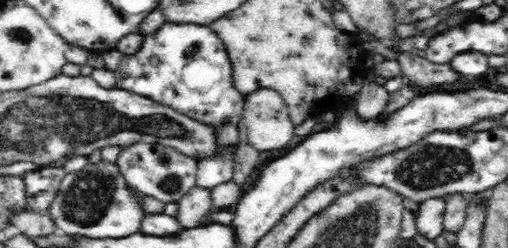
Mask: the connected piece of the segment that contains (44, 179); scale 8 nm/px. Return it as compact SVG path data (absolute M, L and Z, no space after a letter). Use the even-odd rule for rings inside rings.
M45 166L44 169L26 172L23 176L27 189L27 204L37 208L37 211L48 209L66 175L67 171L62 166Z

